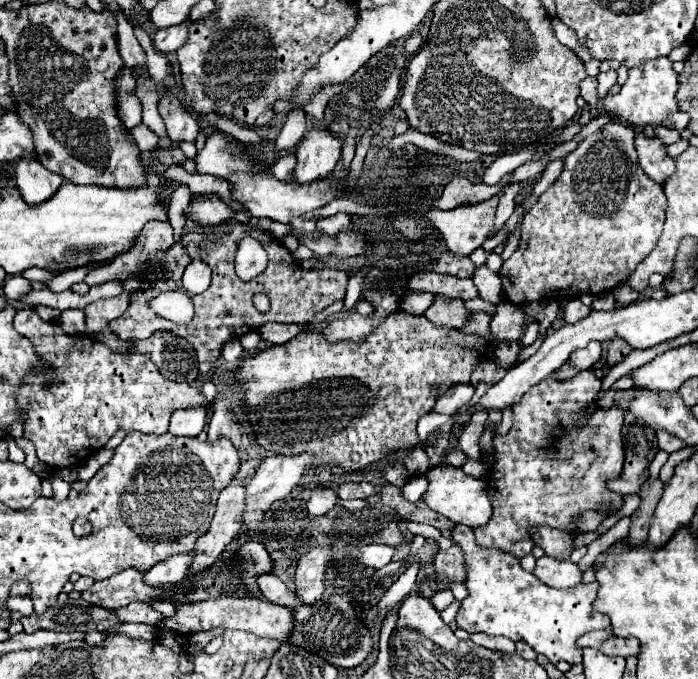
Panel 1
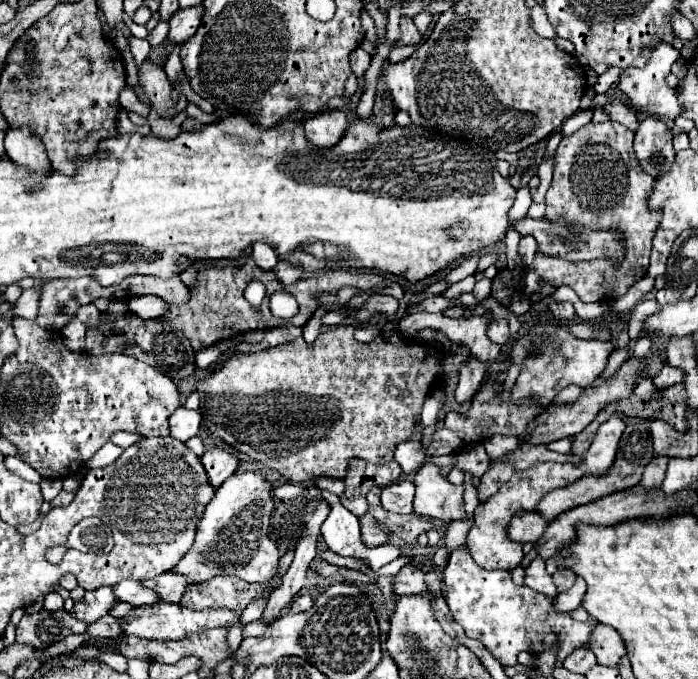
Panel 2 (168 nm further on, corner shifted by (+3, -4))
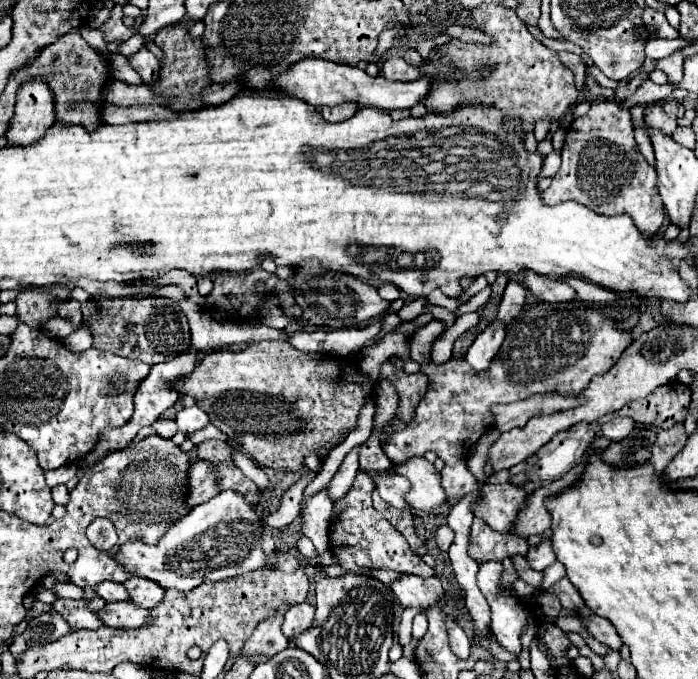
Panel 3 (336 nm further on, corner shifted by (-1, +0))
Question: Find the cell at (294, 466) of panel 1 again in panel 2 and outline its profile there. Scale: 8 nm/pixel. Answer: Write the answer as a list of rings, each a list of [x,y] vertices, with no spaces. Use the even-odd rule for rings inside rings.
[[[233,473],[215,493],[197,523],[195,543],[189,553],[173,567],[189,585],[201,583],[215,575],[233,575],[249,583],[265,583],[277,573],[279,547],[269,539],[269,515],[273,511],[271,483],[263,473]]]

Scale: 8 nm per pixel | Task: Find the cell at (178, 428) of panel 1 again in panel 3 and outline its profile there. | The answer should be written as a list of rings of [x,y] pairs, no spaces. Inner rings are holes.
[[[195,405],[195,407],[185,407],[185,409],[181,409],[181,411],[177,413],[175,423],[177,423],[179,431],[177,431],[177,435],[173,437],[173,441],[175,441],[177,445],[181,445],[181,443],[183,443],[187,437],[191,437],[195,431],[203,429],[203,427],[209,423],[209,417],[207,417],[205,411],[201,411],[201,409]]]

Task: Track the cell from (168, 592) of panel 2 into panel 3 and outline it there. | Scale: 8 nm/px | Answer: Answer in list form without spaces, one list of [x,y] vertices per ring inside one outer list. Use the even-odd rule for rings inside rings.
[[[131,577],[125,581],[125,587],[131,593],[131,601],[141,607],[147,607],[147,609],[157,607],[165,595],[161,585],[157,585],[155,581],[149,581],[145,577]]]

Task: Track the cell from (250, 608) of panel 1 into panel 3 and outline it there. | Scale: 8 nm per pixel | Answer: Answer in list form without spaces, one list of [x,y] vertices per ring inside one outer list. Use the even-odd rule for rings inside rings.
[[[117,601],[117,603],[107,603],[105,609],[97,611],[97,615],[107,627],[141,629],[147,625],[149,609],[141,609],[141,605],[135,605],[133,601]]]

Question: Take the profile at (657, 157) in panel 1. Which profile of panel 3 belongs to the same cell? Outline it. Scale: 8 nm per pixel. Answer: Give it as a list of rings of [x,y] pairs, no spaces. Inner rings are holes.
[[[647,105],[647,109],[645,109],[645,123],[647,123],[651,129],[663,131],[665,135],[673,135],[673,131],[675,131],[675,127],[677,127],[675,119],[669,119],[661,105]]]

